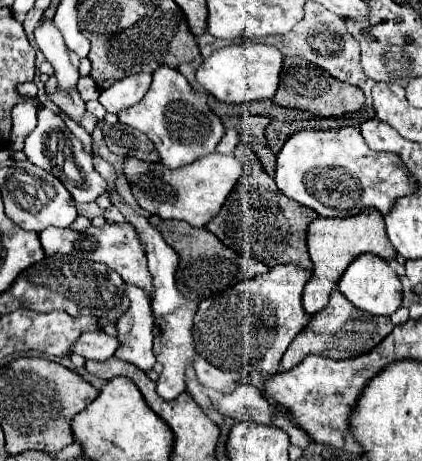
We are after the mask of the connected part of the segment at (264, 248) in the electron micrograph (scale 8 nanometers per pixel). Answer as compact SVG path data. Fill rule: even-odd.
M239 143L235 157L241 161L245 173L227 197L219 215L213 217L205 227L233 251L253 257L269 267L275 267L279 263L295 263L303 269L311 269L313 263L307 253L307 227L319 215L313 209L285 197L277 189L275 181L263 171L263 165L251 147Z

